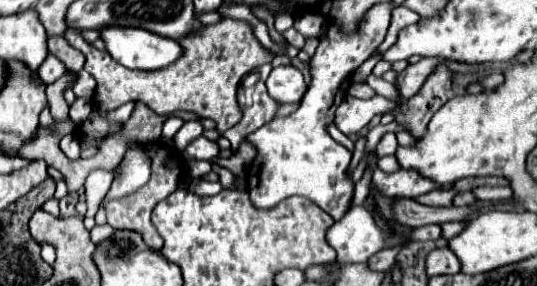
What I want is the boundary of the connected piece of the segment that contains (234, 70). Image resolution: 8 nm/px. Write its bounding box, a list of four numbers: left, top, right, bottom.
[65,19,275,141]

